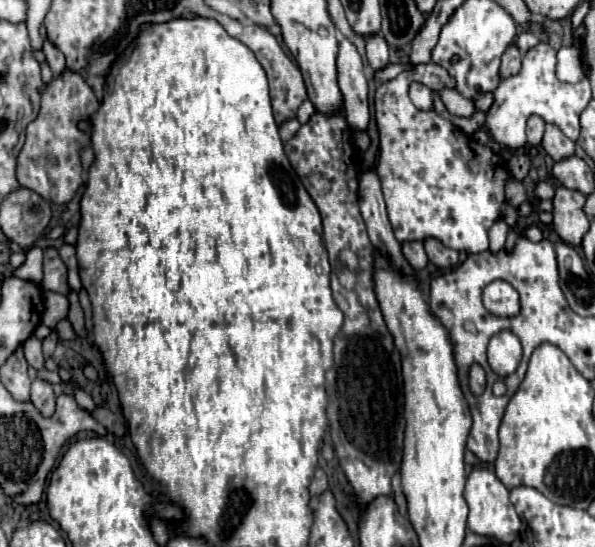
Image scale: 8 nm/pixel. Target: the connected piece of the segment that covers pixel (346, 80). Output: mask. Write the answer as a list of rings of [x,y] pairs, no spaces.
[[[348,38],[340,42],[336,68],[338,68],[338,84],[346,104],[346,120],[350,120],[352,130],[366,130],[370,120],[368,84],[362,58]]]

